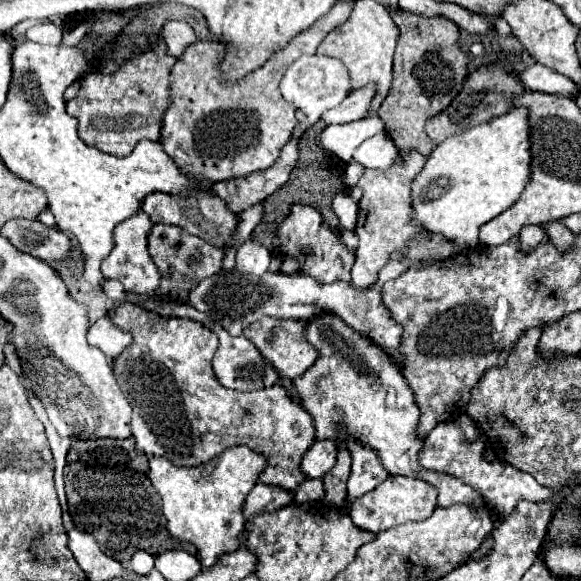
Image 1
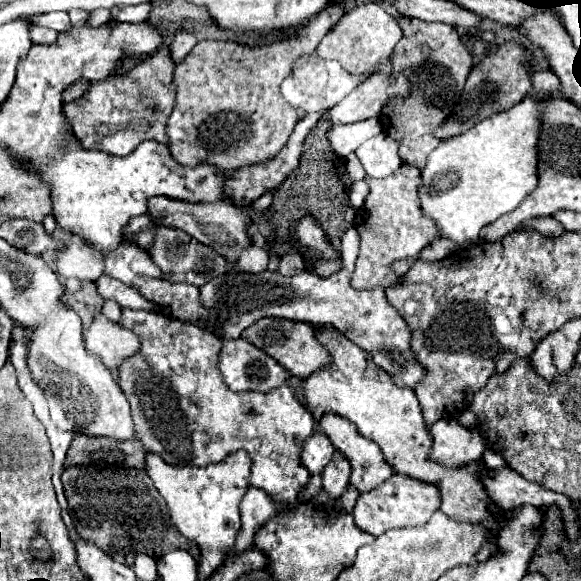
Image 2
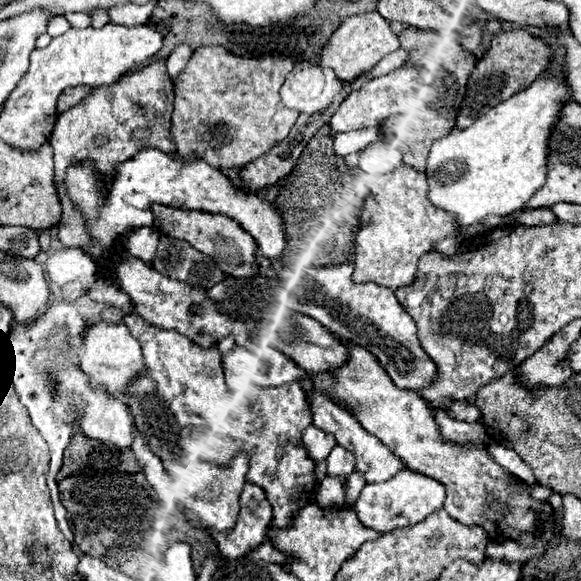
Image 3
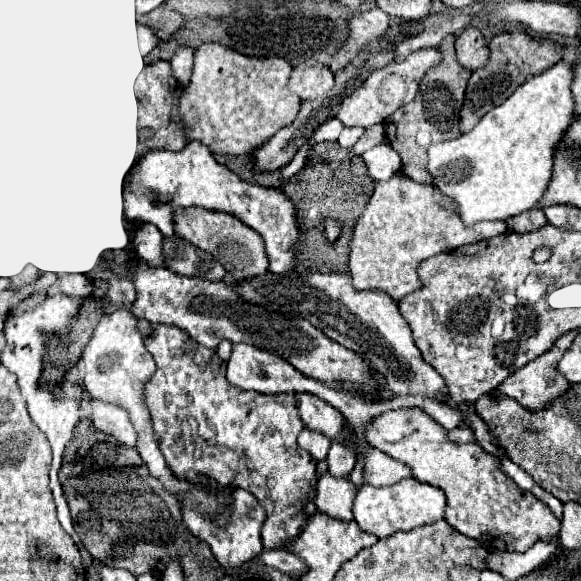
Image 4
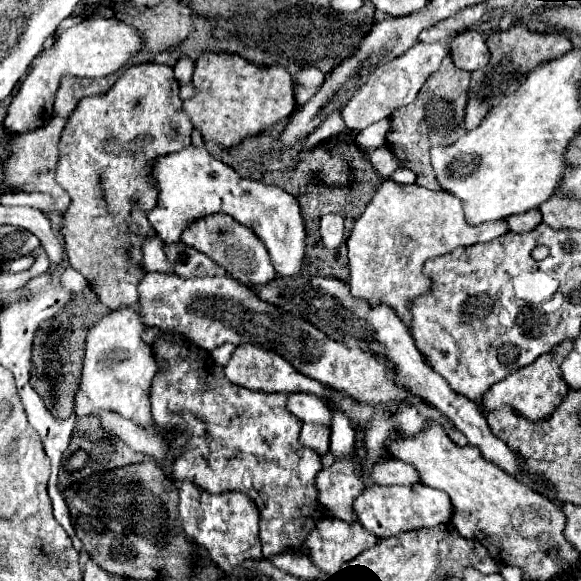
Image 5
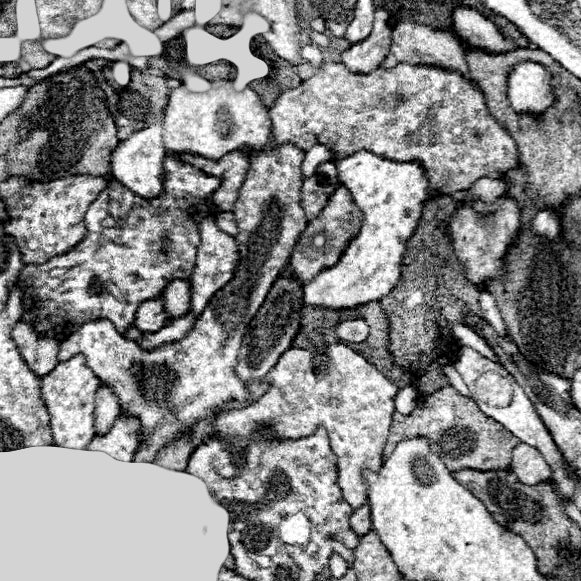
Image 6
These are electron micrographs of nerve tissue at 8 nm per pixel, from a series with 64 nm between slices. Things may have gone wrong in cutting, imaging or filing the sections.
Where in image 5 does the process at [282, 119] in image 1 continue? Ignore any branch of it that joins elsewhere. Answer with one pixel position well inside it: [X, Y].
[234, 100]

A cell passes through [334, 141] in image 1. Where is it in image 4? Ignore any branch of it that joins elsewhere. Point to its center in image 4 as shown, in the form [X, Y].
[349, 137]

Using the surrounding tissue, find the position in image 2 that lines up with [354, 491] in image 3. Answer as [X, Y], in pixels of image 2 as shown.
[351, 497]

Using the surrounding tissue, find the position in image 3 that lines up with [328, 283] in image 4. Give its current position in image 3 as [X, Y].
[330, 277]

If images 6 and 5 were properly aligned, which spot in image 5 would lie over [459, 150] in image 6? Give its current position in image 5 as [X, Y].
[151, 121]

